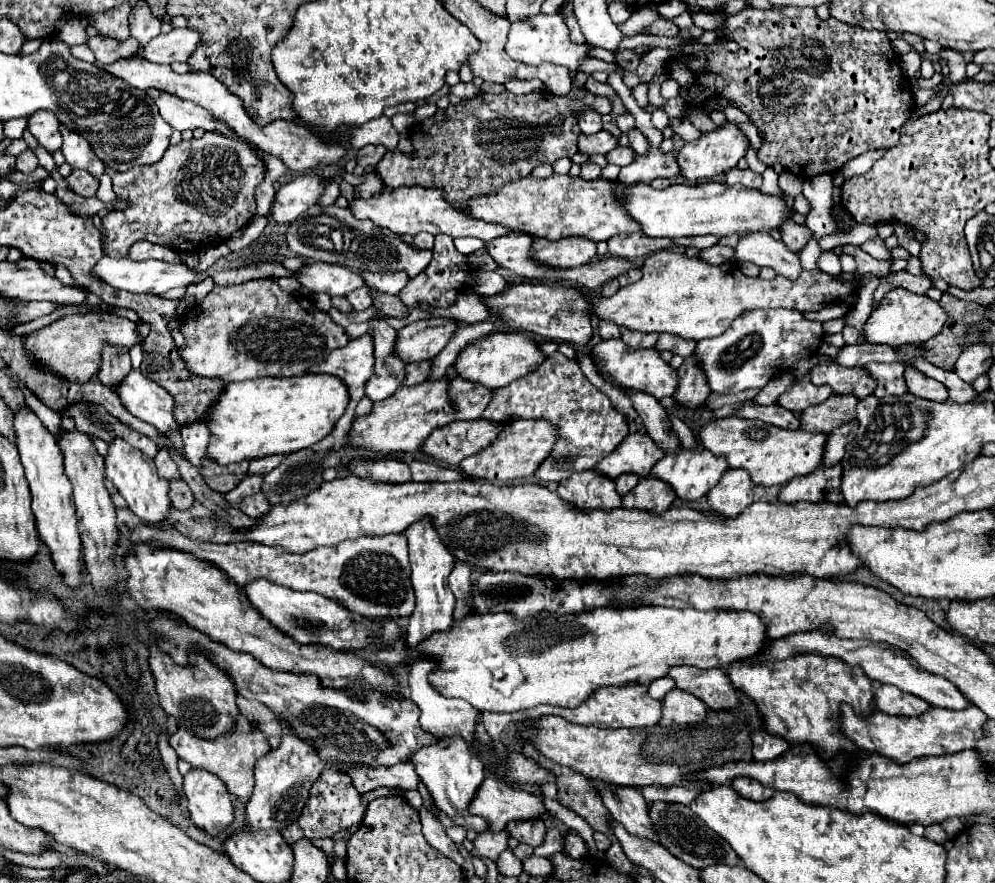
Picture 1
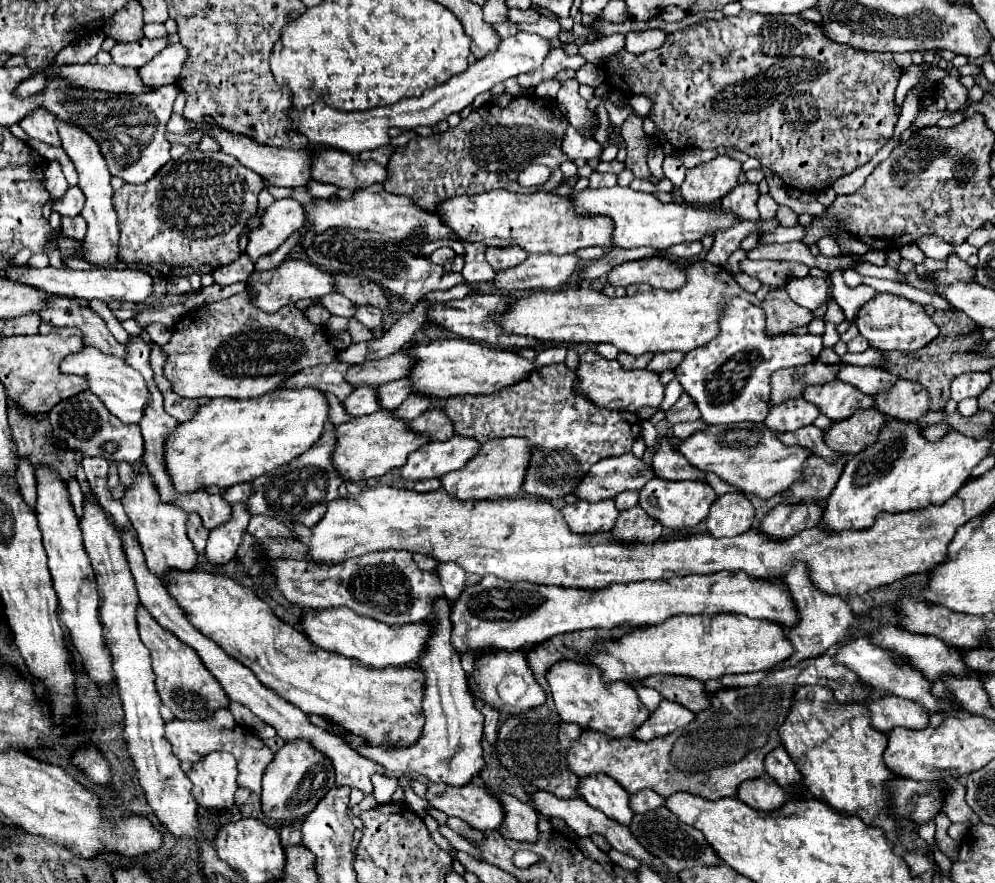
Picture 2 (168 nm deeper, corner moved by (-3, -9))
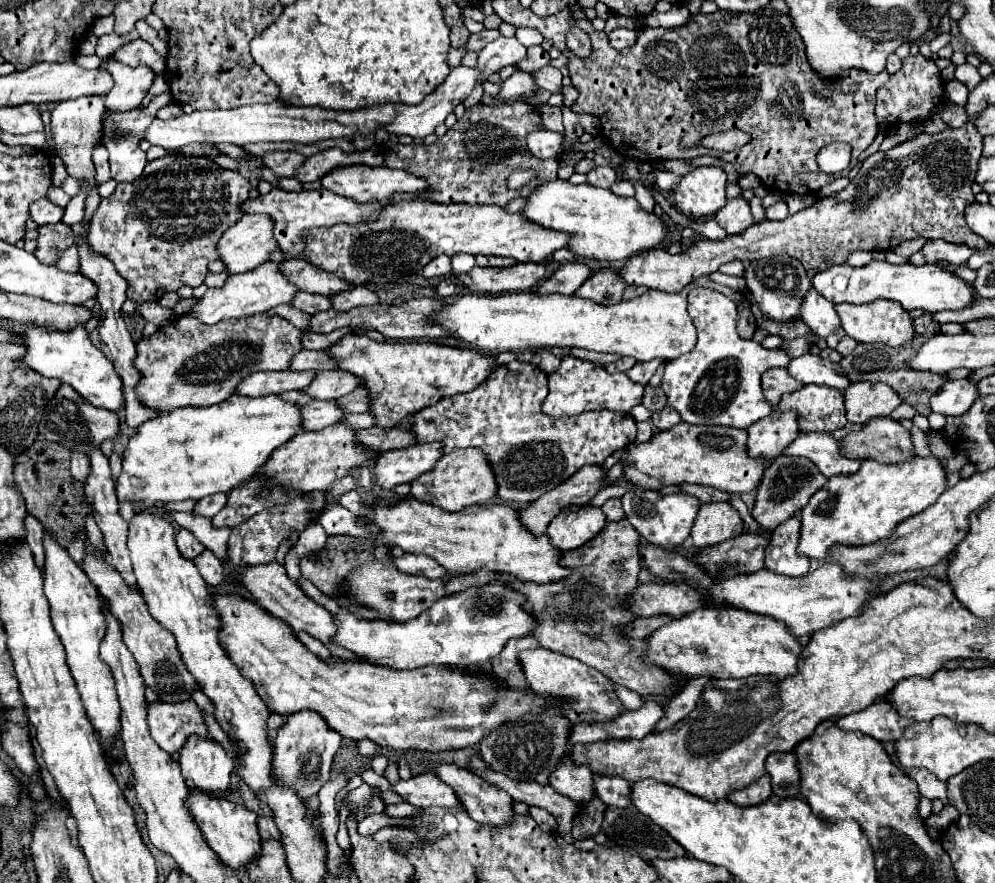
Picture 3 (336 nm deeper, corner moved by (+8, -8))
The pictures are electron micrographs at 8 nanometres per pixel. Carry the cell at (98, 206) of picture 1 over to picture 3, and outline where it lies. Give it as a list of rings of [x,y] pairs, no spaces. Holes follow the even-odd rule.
[[[63,221],[53,223],[53,225],[43,225],[43,227],[39,227],[39,237],[37,237],[39,247],[35,251],[35,257],[41,263],[53,265],[55,259],[59,257],[59,253],[63,249],[71,247],[73,241],[75,241],[73,229],[69,225],[65,225]]]

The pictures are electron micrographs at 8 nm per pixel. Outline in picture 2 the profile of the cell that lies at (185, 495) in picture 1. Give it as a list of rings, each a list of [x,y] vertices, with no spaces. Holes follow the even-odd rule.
[[[188,514],[186,528],[188,528],[188,538],[192,540],[196,552],[198,552],[198,554],[204,554],[206,540],[208,540],[208,530],[204,530],[204,528],[200,526],[200,518],[196,518],[196,514]]]

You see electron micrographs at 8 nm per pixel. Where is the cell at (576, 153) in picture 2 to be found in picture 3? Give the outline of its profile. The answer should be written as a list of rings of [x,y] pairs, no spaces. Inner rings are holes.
[[[537,129],[535,133],[527,135],[527,147],[535,157],[541,157],[541,159],[559,157],[563,151],[563,135],[557,131]]]

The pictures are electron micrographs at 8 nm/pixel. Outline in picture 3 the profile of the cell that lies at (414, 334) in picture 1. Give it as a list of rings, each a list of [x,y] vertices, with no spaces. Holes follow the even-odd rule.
[[[341,369],[335,371],[321,371],[315,375],[313,383],[305,389],[313,399],[339,399],[353,389],[361,387],[363,381],[359,377],[353,377],[353,373],[343,373]]]

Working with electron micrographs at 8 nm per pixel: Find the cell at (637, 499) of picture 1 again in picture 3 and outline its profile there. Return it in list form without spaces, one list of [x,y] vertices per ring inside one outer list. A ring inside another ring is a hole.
[[[623,517],[621,521],[609,521],[605,529],[597,537],[593,537],[593,541],[587,541],[585,545],[581,545],[581,549],[573,549],[561,557],[561,565],[573,567],[573,573],[559,583],[521,583],[515,577],[497,575],[481,569],[469,575],[451,577],[445,583],[445,593],[459,593],[471,585],[485,585],[497,579],[507,581],[525,595],[525,607],[531,609],[537,619],[531,635],[545,649],[579,659],[581,663],[599,669],[615,685],[627,687],[639,693],[645,701],[651,701],[653,697],[657,697],[657,693],[669,693],[669,689],[673,689],[677,681],[663,669],[645,665],[639,659],[639,655],[647,647],[645,641],[625,639],[617,633],[619,625],[633,621],[633,615],[623,609],[621,599],[625,597],[625,593],[631,593],[633,587],[637,587],[637,573],[641,569],[639,549],[641,535]]]

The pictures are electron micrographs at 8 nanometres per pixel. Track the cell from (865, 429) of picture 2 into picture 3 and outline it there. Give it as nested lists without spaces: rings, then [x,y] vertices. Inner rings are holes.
[[[891,417],[869,419],[859,433],[849,433],[841,441],[841,453],[849,459],[875,459],[881,463],[901,463],[913,457],[909,431]]]

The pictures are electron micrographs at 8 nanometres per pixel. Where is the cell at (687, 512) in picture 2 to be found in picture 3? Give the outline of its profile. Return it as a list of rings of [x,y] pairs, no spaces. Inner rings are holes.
[[[633,489],[629,493],[625,493],[621,497],[623,509],[625,509],[625,517],[629,519],[629,523],[639,531],[639,535],[657,547],[663,549],[673,549],[675,545],[681,545],[693,527],[695,515],[699,511],[699,501],[687,493],[671,493],[671,495],[663,495],[657,499],[655,509],[653,509],[653,491],[647,489]]]

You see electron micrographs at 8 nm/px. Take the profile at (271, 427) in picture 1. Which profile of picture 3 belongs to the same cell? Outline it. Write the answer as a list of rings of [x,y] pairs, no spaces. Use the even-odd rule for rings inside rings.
[[[233,395],[221,405],[209,405],[205,409],[175,409],[167,415],[141,425],[131,437],[123,453],[123,471],[115,483],[119,501],[141,501],[147,507],[165,505],[183,499],[201,499],[213,493],[229,493],[241,481],[251,479],[271,457],[271,453],[291,441],[303,431],[301,409],[295,403],[283,401],[279,395],[245,397]]]

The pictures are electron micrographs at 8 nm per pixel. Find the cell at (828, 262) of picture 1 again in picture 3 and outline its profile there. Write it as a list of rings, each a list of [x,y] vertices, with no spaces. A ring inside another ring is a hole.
[[[871,261],[865,267],[851,267],[851,265],[831,265],[829,269],[815,273],[811,279],[813,287],[831,303],[871,303],[875,299],[889,299],[901,303],[903,309],[923,309],[923,311],[961,311],[965,307],[973,305],[973,299],[977,295],[975,287],[971,287],[965,279],[959,275],[939,269],[935,265],[923,265],[913,267],[909,263],[905,265],[891,265],[885,261]]]

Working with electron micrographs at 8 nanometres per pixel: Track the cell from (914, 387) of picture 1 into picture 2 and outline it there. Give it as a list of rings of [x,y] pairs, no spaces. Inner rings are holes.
[[[900,380],[888,392],[874,396],[874,408],[904,422],[916,422],[928,412],[928,394],[920,386]]]

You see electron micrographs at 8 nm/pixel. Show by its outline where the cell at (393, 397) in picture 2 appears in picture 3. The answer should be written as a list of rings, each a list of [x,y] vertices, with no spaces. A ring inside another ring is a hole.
[[[357,387],[353,393],[337,399],[339,407],[343,407],[347,413],[363,413],[363,411],[369,411],[369,393],[365,387]]]

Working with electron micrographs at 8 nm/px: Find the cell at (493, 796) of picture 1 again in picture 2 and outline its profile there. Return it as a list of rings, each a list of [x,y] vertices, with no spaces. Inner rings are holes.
[[[428,782],[426,800],[446,816],[458,816],[476,830],[496,830],[504,820],[502,804],[488,794],[486,786],[468,782],[468,786],[448,786]]]

